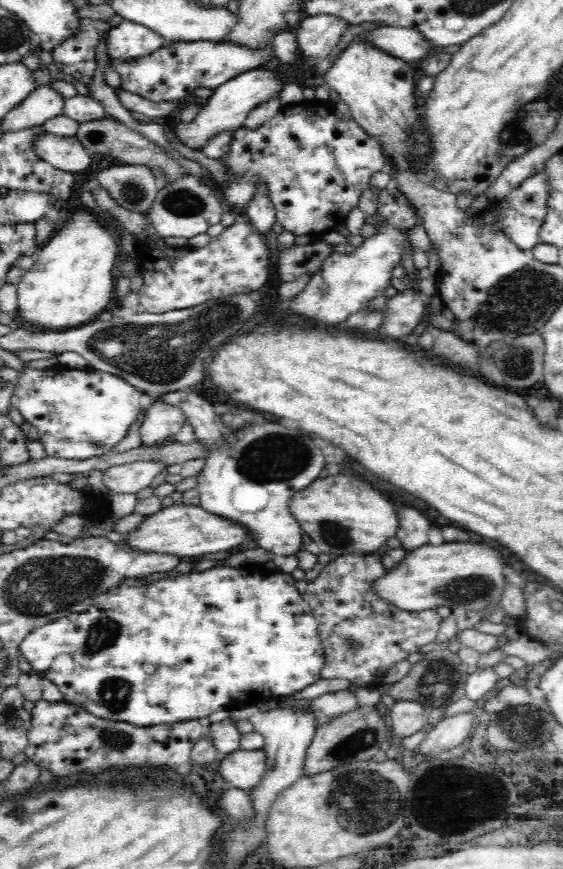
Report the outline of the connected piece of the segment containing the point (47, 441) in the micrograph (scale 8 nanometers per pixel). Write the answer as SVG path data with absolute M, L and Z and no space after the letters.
M93 367L67 368L62 372L54 369L25 369L11 396L11 406L20 412L24 422L36 428L38 442L44 447L46 457L68 460L86 460L110 452L126 436L130 424L138 418L142 403L142 394L134 385L114 373L96 371Z

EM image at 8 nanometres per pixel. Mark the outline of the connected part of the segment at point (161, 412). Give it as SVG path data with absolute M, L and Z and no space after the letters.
M156 401L148 406L140 424L140 446L154 447L166 443L176 436L186 422L186 415L180 408Z

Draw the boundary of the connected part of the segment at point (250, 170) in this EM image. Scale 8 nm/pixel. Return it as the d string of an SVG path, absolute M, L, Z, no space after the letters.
M313 98L297 104L282 105L270 120L264 121L258 128L237 128L232 132L230 150L218 161L226 167L227 174L232 178L225 185L218 185L218 196L226 211L236 218L242 218L256 192L266 188L278 224L294 237L308 236L313 242L315 238L324 238L338 231L349 212L359 208L364 190L371 186L372 175L384 171L386 158L380 142L361 130L353 117L339 117L330 101Z

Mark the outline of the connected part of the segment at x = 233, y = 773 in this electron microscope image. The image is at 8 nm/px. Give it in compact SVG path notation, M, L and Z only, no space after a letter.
M236 748L220 761L218 768L220 776L234 788L252 790L265 774L264 751Z

